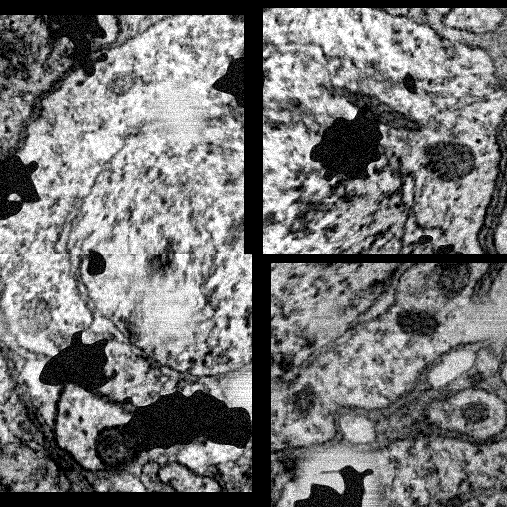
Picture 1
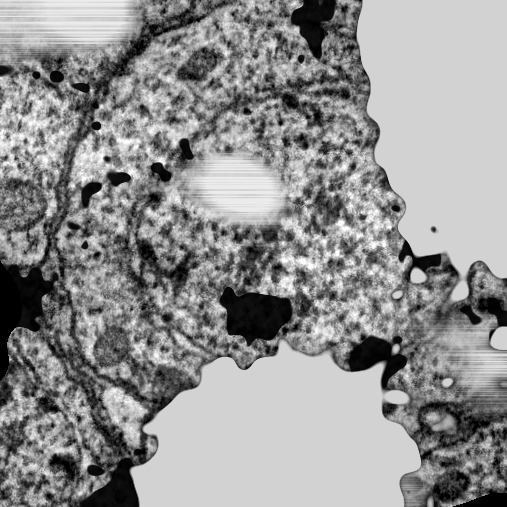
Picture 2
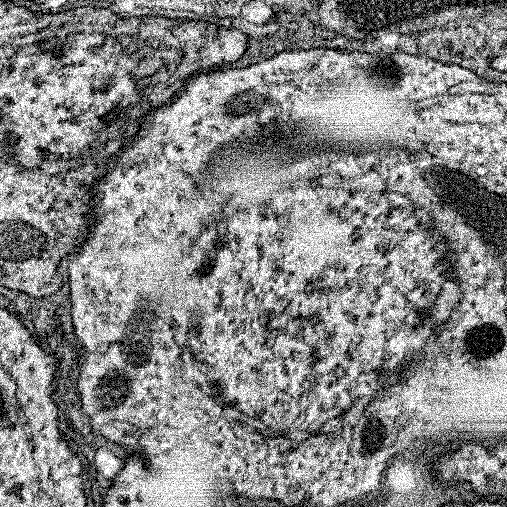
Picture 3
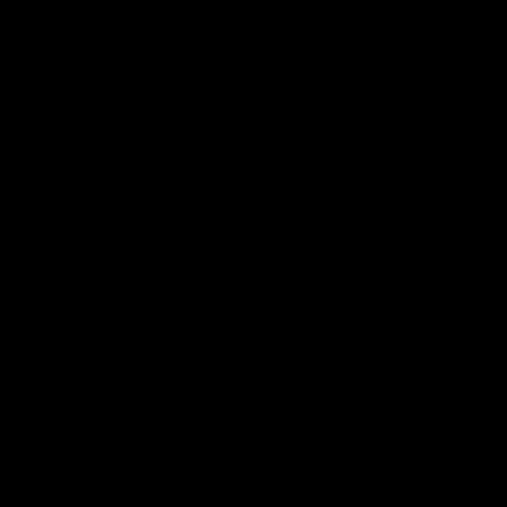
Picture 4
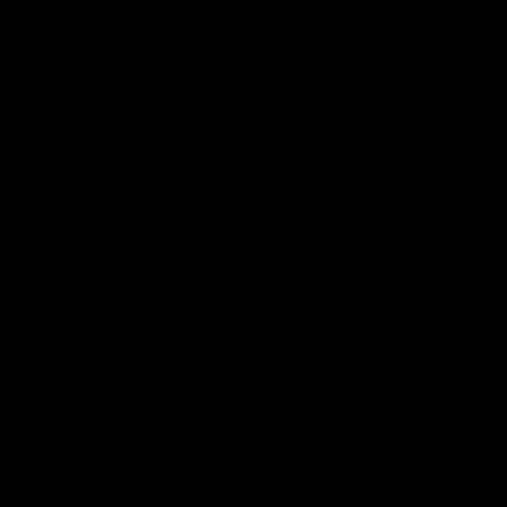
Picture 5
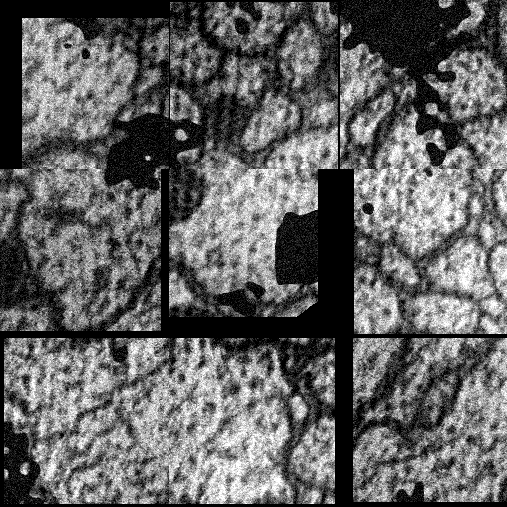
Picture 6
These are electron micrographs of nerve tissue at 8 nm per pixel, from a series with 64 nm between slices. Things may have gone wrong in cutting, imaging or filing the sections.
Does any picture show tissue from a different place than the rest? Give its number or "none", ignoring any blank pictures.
6

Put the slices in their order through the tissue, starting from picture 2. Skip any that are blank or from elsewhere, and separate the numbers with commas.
2, 1, 3

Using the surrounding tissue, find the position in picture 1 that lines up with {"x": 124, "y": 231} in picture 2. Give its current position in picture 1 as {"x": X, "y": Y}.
{"x": 49, "y": 238}

